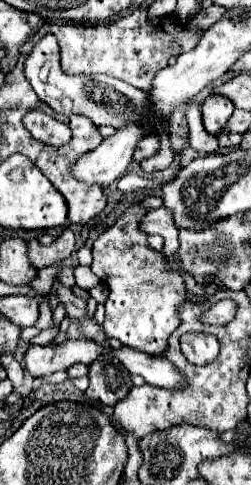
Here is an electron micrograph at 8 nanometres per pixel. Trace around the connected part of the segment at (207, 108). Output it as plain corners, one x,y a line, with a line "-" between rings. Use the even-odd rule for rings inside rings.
209,95
203,105
201,105
201,111
203,111
203,125
207,129
207,133
217,133
225,127
227,119
231,117
233,113
233,101
231,99
225,99
221,95

